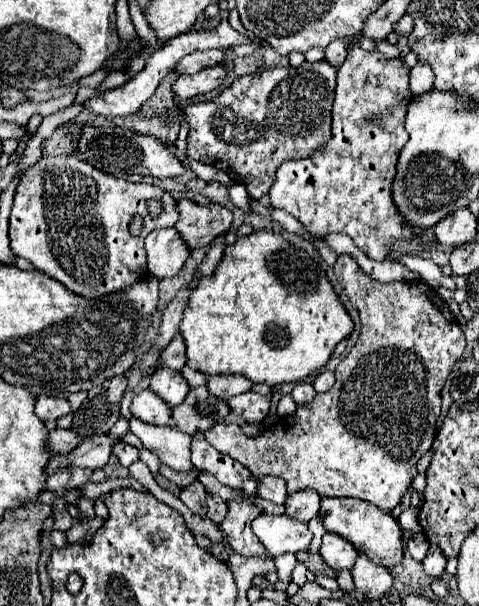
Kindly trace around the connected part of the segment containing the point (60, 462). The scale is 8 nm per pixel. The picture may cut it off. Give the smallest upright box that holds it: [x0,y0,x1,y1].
[48,434,118,474]

